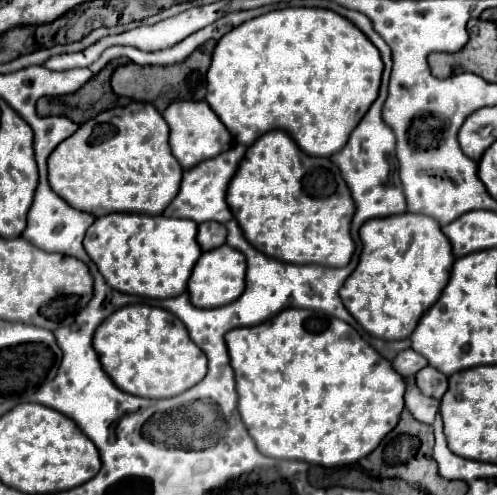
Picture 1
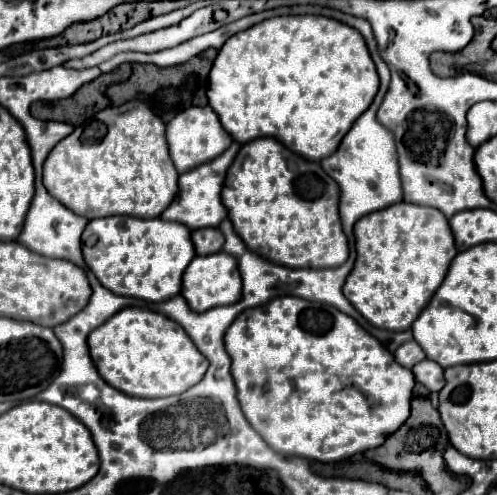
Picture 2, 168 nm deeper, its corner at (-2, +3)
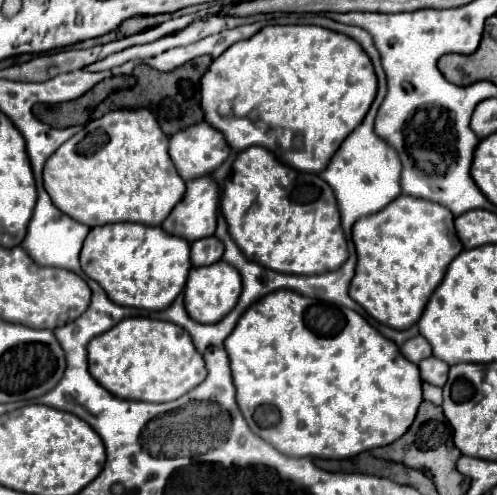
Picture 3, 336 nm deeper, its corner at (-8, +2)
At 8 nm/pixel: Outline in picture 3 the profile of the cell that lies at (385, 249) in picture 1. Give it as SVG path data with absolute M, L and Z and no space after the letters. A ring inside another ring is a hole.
M400 194L396 200L392 200L392 204L388 204L380 212L374 212L372 216L364 216L364 220L358 220L352 226L352 242L356 246L358 264L356 276L350 284L350 296L374 320L396 330L410 328L418 322L428 298L432 296L434 288L442 282L448 264L462 252L462 242L456 236L452 212L448 212L448 208L444 208L442 204L404 194Z

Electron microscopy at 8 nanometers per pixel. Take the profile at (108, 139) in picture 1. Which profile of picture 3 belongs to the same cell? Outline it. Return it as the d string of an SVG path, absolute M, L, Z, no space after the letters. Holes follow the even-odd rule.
M146 108L114 110L98 120L88 122L82 132L88 134L72 136L48 158L48 164L44 166L44 188L50 194L54 206L90 228L112 222L140 222L146 226L160 226L184 196L184 180L168 156L168 136L160 130L154 114Z

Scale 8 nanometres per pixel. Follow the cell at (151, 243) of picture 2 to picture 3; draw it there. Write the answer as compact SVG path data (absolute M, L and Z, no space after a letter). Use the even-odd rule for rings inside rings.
M130 222L92 228L80 252L80 264L84 274L96 280L114 304L150 312L164 310L176 300L192 268L190 244L184 238L166 234L160 226Z

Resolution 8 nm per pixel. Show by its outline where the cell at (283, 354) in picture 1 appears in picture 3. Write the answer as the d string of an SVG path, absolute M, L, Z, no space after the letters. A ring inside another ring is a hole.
M276 290L272 294L266 294L256 304L252 304L240 316L240 320L238 320L236 328L232 330L232 334L224 340L224 348L226 348L228 358L230 358L232 378L234 378L234 386L236 386L236 402L238 402L238 408L244 416L244 420L248 422L250 430L256 436L260 436L264 442L272 444L278 452L282 452L286 456L298 458L305 456L311 458L352 458L352 456L356 456L364 450L372 450L376 446L388 446L394 440L398 440L410 428L410 424L414 422L416 410L422 402L422 378L420 378L418 366L412 364L410 360L406 360L400 354L400 348L392 340L384 338L358 312L354 312L350 308L338 308L338 306L332 306L332 304L320 304L316 298L308 298L308 296L302 296L302 294L292 292L292 290Z

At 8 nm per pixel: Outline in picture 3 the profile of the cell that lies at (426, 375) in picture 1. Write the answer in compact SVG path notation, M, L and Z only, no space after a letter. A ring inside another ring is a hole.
M434 356L422 360L422 362L418 364L418 368L420 368L420 376L422 376L424 382L430 382L430 384L434 384L434 386L444 386L446 380L448 380L448 370L450 370L450 366L448 366L446 362L434 358Z

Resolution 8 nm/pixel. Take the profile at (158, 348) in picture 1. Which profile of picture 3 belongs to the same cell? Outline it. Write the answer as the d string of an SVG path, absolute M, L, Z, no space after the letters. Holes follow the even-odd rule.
M124 318L108 332L96 336L88 344L88 370L96 382L106 388L110 394L124 400L140 400L140 402L172 402L192 388L196 388L206 378L206 368L202 356L194 350L194 344L184 332L184 328L150 318Z

